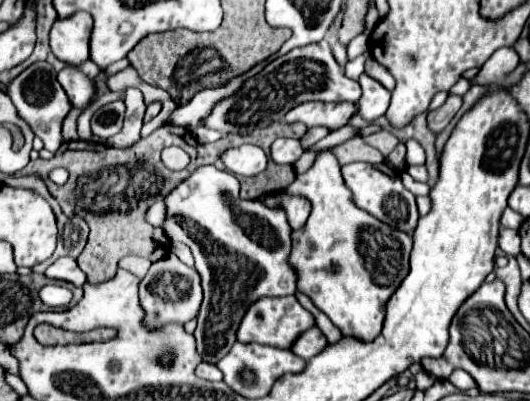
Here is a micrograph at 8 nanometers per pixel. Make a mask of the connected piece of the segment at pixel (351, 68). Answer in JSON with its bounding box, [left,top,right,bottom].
[345,50,372,80]

